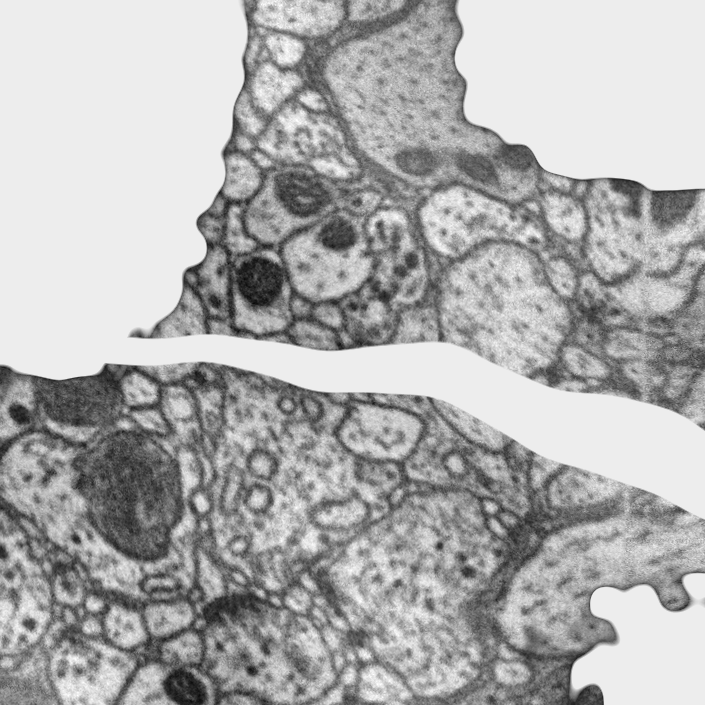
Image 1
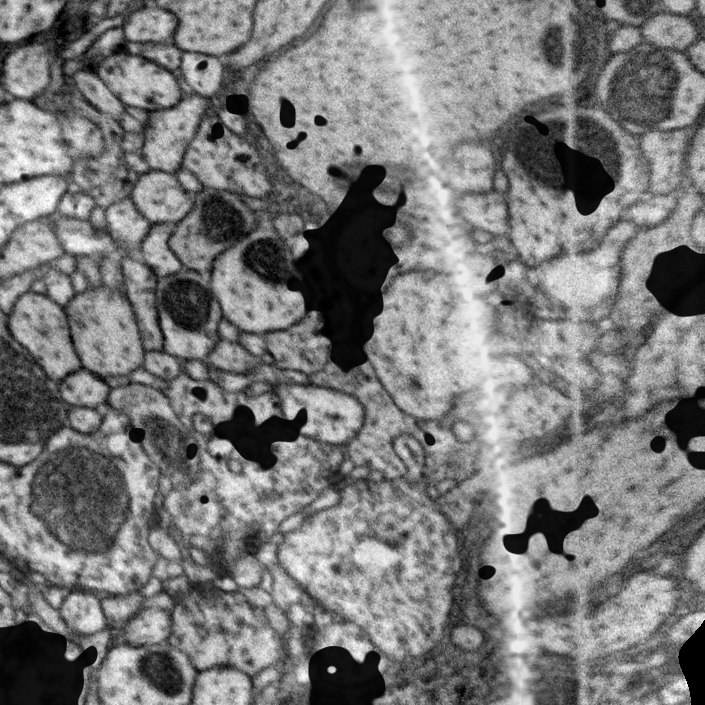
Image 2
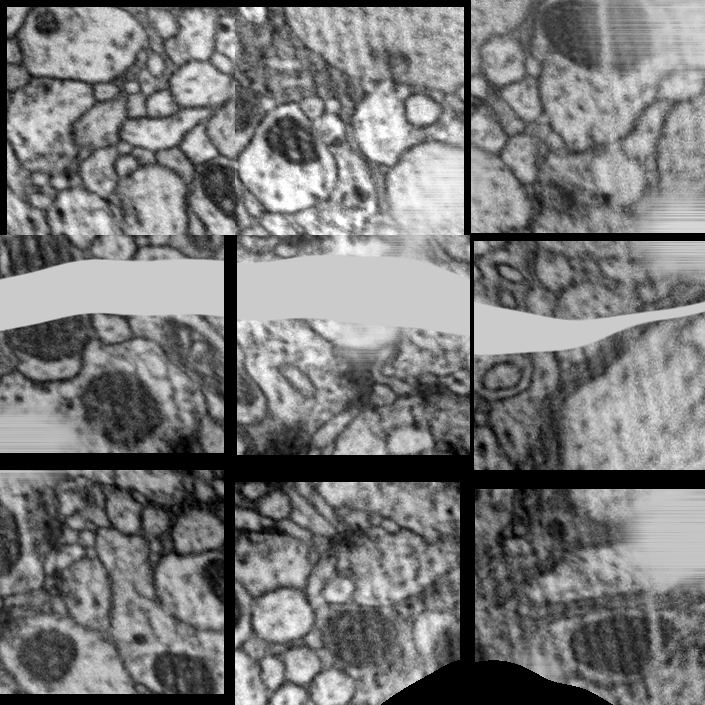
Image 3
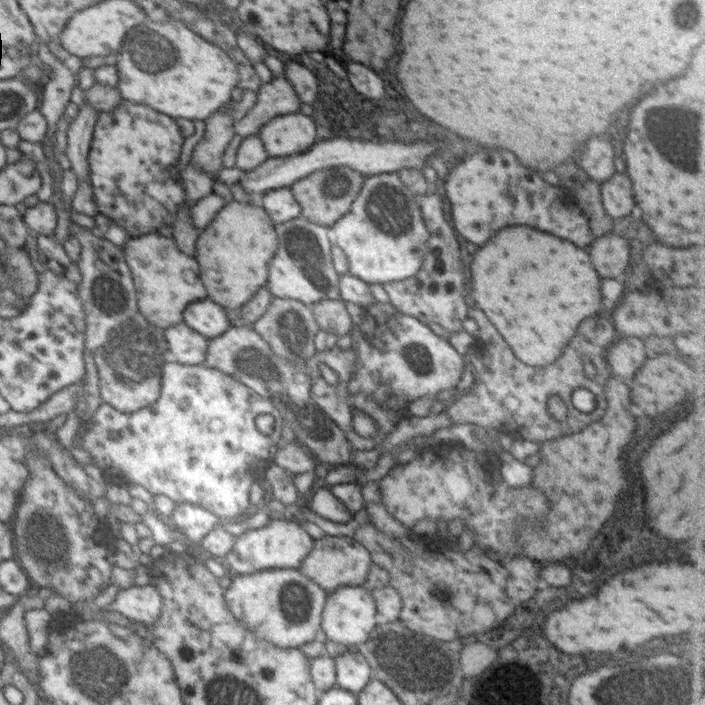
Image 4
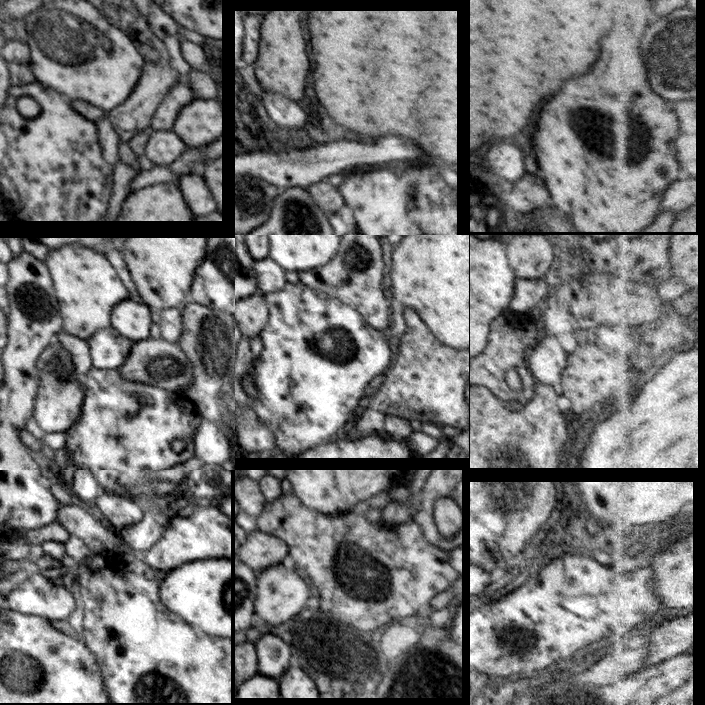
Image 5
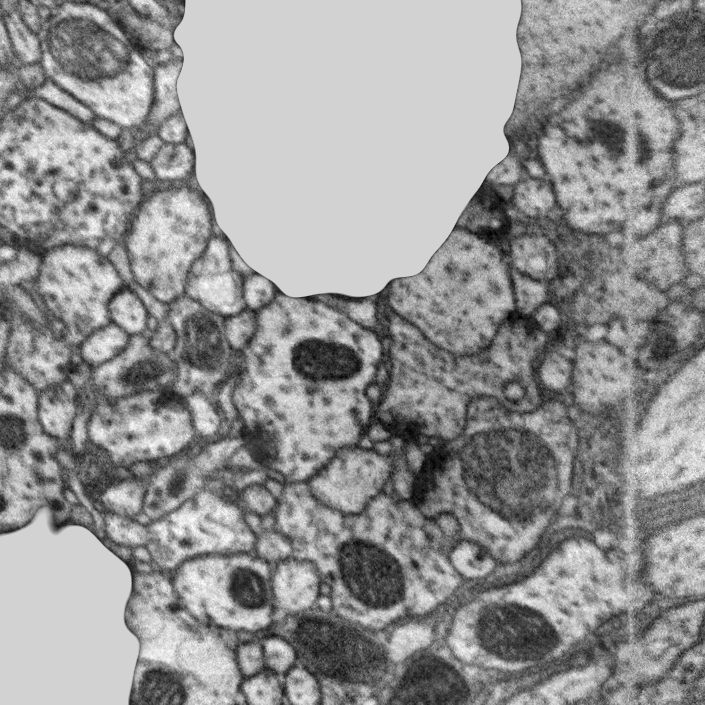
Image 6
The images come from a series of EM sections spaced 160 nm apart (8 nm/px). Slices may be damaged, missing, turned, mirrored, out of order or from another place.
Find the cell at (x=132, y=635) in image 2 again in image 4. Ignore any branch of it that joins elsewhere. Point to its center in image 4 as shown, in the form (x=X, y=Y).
(x=282, y=544)

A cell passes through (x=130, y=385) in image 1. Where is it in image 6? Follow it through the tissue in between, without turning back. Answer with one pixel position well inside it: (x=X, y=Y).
(x=127, y=312)

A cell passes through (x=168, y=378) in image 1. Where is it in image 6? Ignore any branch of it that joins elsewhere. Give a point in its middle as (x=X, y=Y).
(x=171, y=228)

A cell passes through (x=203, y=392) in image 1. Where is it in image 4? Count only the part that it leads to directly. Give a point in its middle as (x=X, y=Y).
(x=241, y=352)

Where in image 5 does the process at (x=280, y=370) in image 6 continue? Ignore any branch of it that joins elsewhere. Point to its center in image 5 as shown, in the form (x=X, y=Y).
(x=319, y=354)

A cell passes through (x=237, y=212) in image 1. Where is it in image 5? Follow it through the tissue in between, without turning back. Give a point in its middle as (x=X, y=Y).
(x=196, y=192)

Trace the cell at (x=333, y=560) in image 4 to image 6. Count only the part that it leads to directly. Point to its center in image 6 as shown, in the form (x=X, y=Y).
(x=272, y=545)

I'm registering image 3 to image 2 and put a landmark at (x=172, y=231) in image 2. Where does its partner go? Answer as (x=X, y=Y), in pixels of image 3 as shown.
(x=212, y=119)

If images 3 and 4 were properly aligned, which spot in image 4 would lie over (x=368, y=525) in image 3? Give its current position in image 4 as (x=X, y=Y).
(x=436, y=553)

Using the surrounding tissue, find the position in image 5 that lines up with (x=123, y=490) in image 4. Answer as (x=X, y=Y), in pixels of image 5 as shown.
(x=50, y=493)

